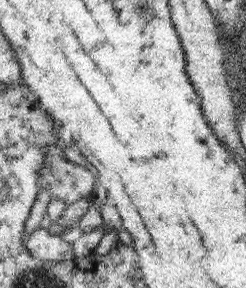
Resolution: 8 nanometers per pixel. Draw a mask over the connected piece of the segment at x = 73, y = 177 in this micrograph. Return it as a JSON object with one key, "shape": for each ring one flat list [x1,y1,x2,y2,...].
{"shape":[[54,144,45,145,44,162,42,162,42,170,40,170,40,180,38,180,38,192,36,192,36,196,42,190,48,189,50,193,49,201,58,199,65,206,68,206,80,198,92,198,92,188,95,182,96,177,92,169,86,169,68,161,58,146]]}

